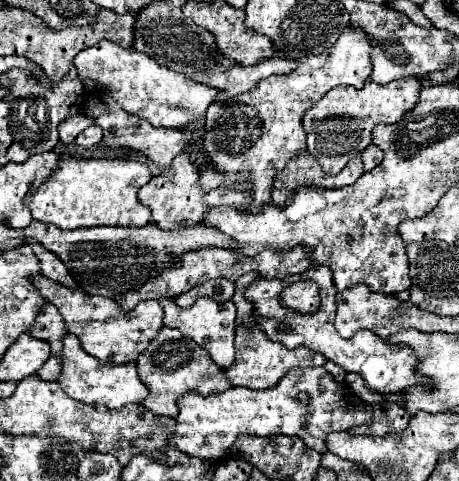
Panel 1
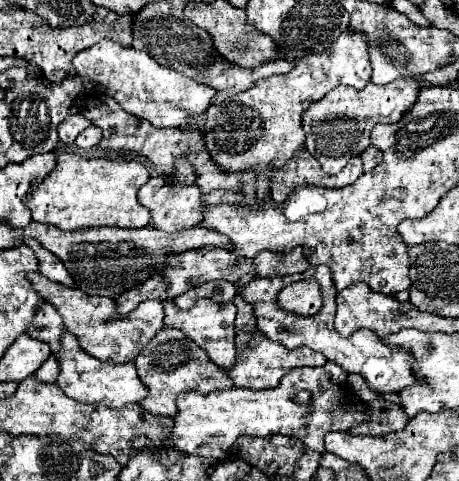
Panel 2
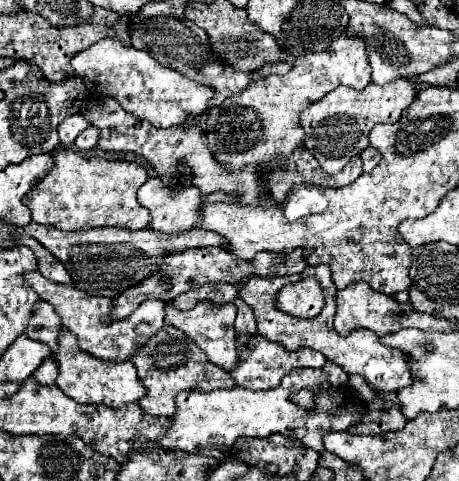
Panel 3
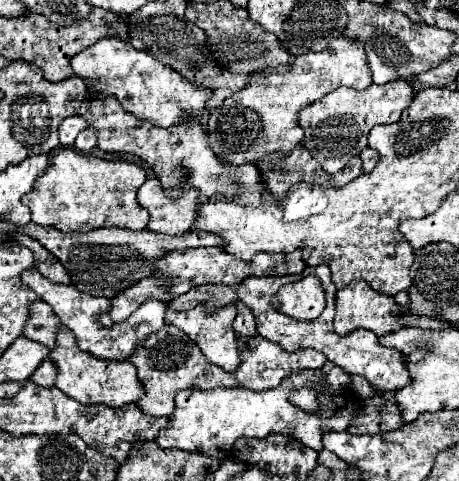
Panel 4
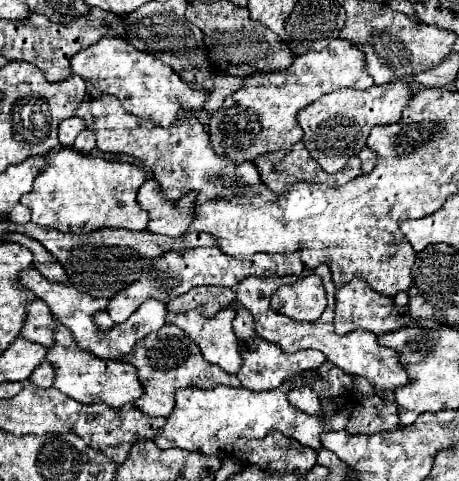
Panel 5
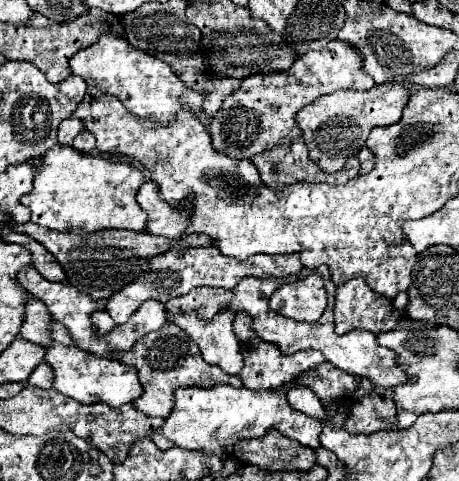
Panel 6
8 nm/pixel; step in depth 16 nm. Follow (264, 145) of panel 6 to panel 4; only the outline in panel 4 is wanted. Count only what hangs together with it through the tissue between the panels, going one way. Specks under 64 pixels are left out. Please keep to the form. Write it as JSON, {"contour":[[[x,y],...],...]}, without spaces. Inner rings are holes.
{"contour":[[[340,36],[332,40],[330,48],[322,52],[308,52],[294,60],[290,72],[256,76],[248,88],[232,94],[220,108],[210,110],[208,118],[208,142],[212,152],[230,166],[238,168],[244,164],[254,164],[258,168],[260,160],[270,160],[274,154],[288,156],[304,140],[304,132],[298,124],[298,114],[320,100],[338,86],[352,86],[364,90],[372,84],[368,70],[368,56],[362,40],[352,40]]]}

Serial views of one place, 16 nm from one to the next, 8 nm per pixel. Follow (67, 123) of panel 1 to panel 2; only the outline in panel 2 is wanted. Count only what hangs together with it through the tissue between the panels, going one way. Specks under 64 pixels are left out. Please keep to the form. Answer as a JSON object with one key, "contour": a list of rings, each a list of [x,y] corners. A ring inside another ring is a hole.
{"contour":[[[76,114],[76,116],[68,116],[68,120],[64,120],[64,124],[60,124],[58,134],[60,134],[60,142],[62,144],[72,144],[76,140],[76,136],[88,128],[92,124],[92,120],[88,120],[84,114]]]}

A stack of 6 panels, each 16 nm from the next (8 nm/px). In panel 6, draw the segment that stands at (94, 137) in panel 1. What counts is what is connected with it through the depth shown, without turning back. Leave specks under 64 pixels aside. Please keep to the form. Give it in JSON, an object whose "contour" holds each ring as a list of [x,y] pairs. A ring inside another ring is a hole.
{"contour":[[[80,132],[78,136],[76,136],[76,140],[74,140],[74,144],[72,144],[76,150],[80,150],[80,152],[90,152],[90,150],[94,150],[96,148],[96,138],[94,138],[94,134],[92,132]]]}

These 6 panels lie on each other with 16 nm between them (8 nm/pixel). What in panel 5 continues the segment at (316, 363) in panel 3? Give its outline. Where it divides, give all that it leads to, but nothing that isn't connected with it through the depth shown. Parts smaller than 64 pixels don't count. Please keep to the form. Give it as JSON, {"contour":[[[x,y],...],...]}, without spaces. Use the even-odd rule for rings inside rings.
{"contour":[[[260,336],[238,340],[238,348],[240,348],[240,356],[242,356],[242,368],[236,374],[236,378],[248,390],[272,390],[272,388],[278,388],[282,384],[282,380],[290,378],[292,374],[302,372],[302,370],[316,370],[316,368],[320,368],[320,364],[326,362],[322,352],[302,350],[302,352],[286,354],[280,348],[276,348],[276,344],[272,344],[268,340],[260,340]]]}

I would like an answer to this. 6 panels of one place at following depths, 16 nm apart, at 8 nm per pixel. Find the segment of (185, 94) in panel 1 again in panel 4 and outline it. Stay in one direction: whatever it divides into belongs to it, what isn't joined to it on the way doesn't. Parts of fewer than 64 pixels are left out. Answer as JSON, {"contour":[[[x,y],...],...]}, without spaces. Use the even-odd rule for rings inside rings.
{"contour":[[[102,38],[94,46],[78,52],[70,64],[74,74],[80,76],[88,88],[94,88],[104,96],[116,96],[124,110],[150,120],[158,128],[182,124],[188,116],[196,116],[206,108],[206,102],[212,96],[210,88],[196,86],[172,68],[154,60],[148,52],[126,50],[130,46],[132,44],[124,44],[116,38]]]}

